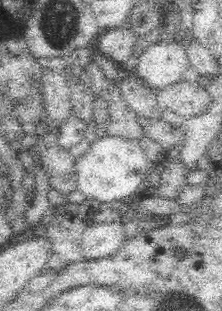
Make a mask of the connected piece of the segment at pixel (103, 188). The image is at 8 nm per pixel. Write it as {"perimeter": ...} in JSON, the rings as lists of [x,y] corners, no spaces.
{"perimeter":[[[101,135],[88,140],[75,154],[77,189],[90,200],[113,202],[147,191],[149,163],[139,139]]]}

